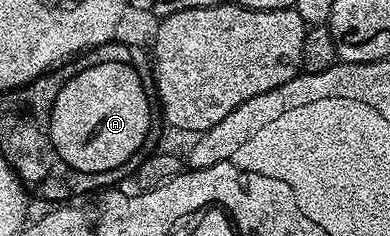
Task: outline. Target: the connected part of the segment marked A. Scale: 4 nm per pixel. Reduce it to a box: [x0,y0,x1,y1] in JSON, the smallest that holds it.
[52,61,150,171]

